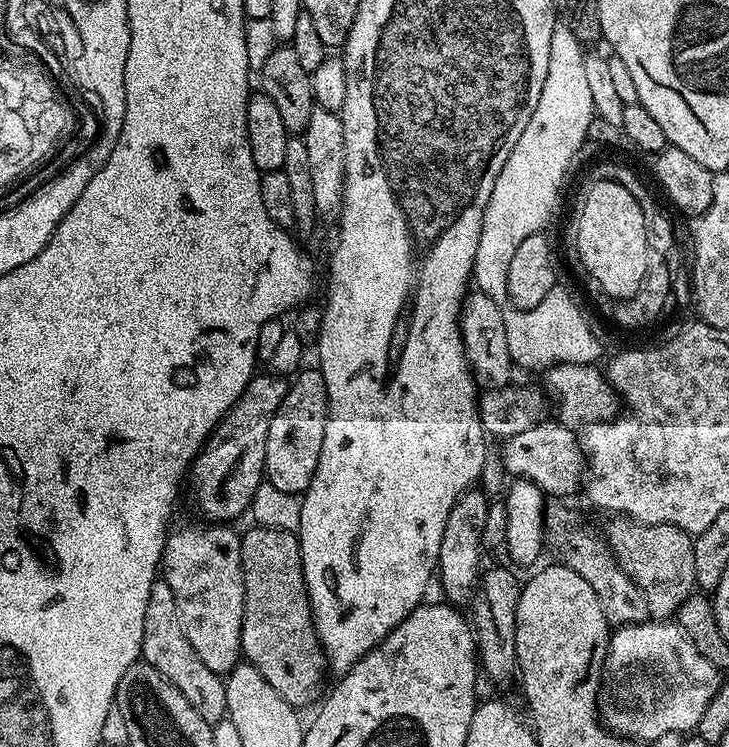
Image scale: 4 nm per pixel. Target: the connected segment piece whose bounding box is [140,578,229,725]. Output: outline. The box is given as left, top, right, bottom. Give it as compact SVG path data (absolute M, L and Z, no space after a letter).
M157 578L150 586L150 602L146 602L146 622L142 630L142 646L140 654L143 663L154 666L158 674L166 677L181 694L202 714L207 724L217 724L229 715L226 706L226 690L224 680L198 654L194 654L194 646L190 646L190 638L186 638L186 630L182 630L182 622L178 618L178 602L174 602L174 590L170 590L163 578Z

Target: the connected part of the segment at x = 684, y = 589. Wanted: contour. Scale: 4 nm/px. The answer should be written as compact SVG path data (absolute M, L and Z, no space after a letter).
M612 518L606 531L606 543L608 551L615 556L620 568L630 574L630 578L646 594L646 606L648 614L654 620L671 621L676 611L686 602L688 596L697 591L694 578L694 540L687 532L683 532L678 526L669 524L639 524L636 520L627 518Z

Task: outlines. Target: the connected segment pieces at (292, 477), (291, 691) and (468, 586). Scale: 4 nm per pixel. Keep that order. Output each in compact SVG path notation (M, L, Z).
M319 367L306 368L291 377L286 398L282 398L266 438L266 480L278 490L295 494L304 493L314 478L328 421L326 378L322 378Z
M252 526L248 533L240 536L240 553L244 575L240 643L243 659L256 667L258 674L282 694L287 704L304 710L307 704L315 705L325 691L326 657L312 617L308 583L304 581L299 535Z
M469 490L458 498L458 502L450 510L450 518L446 518L446 530L442 534L440 547L440 563L438 565L438 584L444 587L449 601L456 606L464 606L474 596L474 589L482 575L480 568L481 544L483 542L483 526L490 501L480 490Z

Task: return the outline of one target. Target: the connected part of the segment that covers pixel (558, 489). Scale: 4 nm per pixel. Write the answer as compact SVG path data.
M545 418L530 430L522 430L522 434L514 434L503 441L504 449L498 452L504 471L509 477L529 480L536 483L541 490L552 498L572 498L576 491L581 491L586 480L586 457L577 433L561 424L555 418Z

